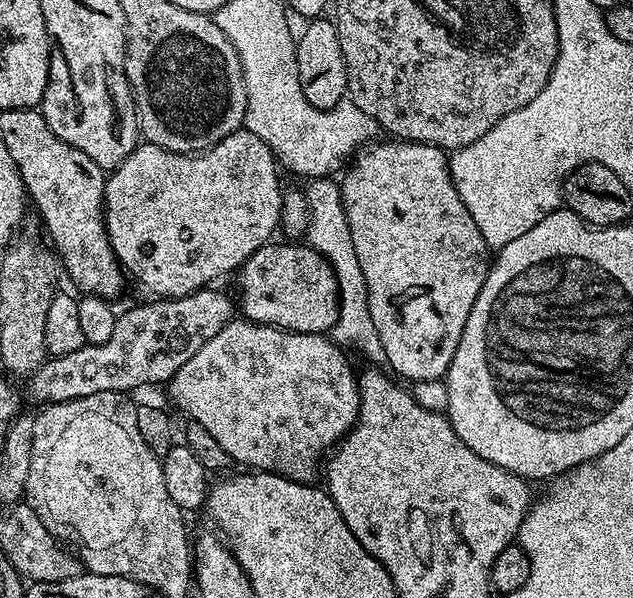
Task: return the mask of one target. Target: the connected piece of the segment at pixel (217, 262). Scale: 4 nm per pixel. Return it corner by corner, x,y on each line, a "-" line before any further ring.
245,128
232,132
232,136
224,136
220,144
216,144
211,150
203,150
201,154
173,154
156,144
143,141
135,146
134,151
127,156
118,166
109,171
106,180
106,201
104,203
104,217
106,220
106,231
110,237
110,247
118,257
123,271
130,274
142,286
151,290
151,295
163,298
182,298
185,294
191,294
197,290
209,287
217,278
225,274
233,275
250,257
261,248
267,245
275,237
274,229
279,229
282,220
282,196
284,185
278,179
279,163
276,161
273,152
250,130

